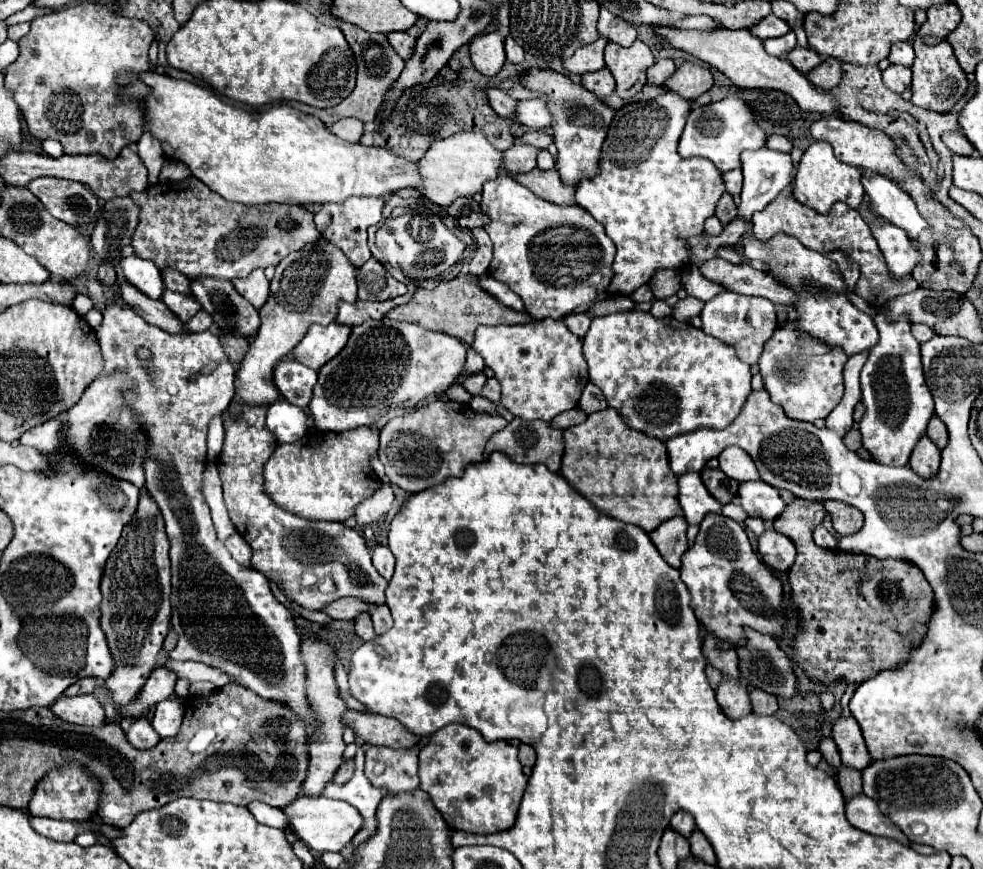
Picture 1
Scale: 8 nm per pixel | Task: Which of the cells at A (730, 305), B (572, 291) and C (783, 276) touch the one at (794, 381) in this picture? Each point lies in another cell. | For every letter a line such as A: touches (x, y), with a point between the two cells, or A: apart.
A: touches (764, 345)
B: apart
C: touches (837, 350)

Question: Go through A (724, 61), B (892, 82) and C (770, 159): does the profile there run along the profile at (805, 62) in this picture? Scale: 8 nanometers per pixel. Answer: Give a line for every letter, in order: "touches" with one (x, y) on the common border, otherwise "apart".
A: touches (794, 66)
B: apart
C: apart

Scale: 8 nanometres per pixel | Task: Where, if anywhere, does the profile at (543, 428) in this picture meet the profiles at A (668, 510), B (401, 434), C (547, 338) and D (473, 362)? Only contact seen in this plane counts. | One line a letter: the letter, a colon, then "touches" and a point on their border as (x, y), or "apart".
A: touches (562, 451)
B: touches (490, 436)
C: touches (532, 420)
D: apart

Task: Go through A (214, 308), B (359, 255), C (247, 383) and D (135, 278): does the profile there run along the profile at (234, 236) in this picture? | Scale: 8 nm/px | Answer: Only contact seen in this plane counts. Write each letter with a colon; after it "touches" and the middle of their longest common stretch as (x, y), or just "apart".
A: touches (212, 277)
B: touches (315, 226)
C: touches (297, 250)
D: touches (150, 260)

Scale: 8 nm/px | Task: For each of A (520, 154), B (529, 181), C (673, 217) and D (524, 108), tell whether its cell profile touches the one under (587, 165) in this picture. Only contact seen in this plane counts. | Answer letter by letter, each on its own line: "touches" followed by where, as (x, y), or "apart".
A: apart
B: touches (562, 181)
C: touches (601, 154)
D: touches (550, 111)

